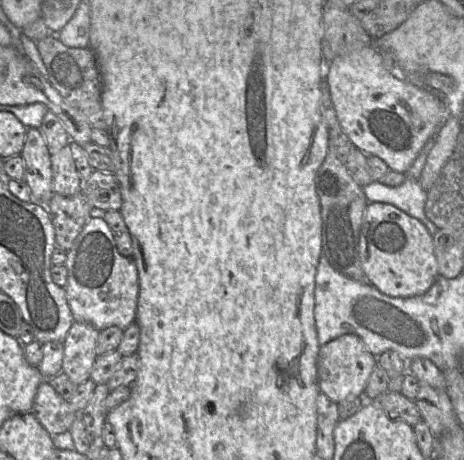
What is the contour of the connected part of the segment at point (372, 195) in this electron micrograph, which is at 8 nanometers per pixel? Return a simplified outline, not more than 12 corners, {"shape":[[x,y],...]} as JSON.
{"shape":[[407,176],[397,187],[373,181],[363,187],[369,203],[397,207],[439,230],[425,214],[427,195]]}

